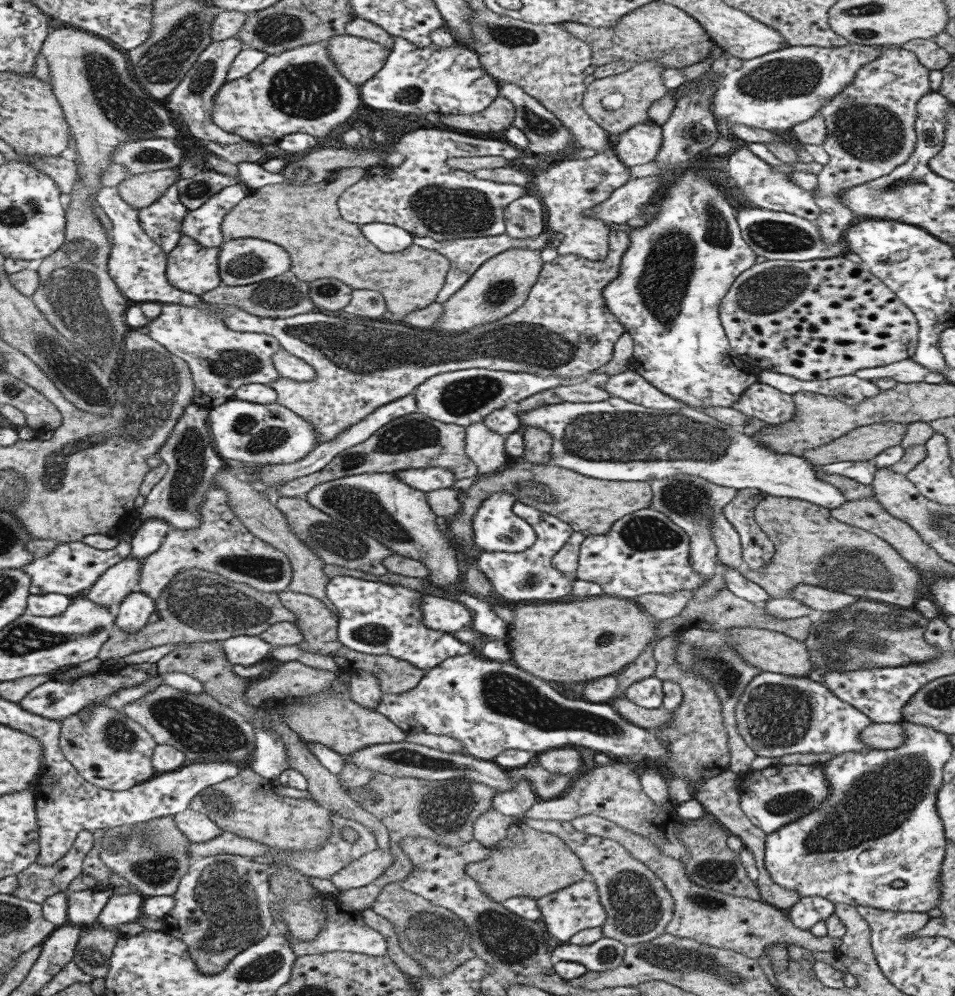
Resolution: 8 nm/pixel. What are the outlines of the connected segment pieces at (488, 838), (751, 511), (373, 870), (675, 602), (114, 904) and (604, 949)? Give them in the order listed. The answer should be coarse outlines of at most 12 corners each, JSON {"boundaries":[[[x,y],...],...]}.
{"boundaries":[[[491,808],[474,822],[474,839],[488,849],[507,838],[514,818]],[[744,488],[723,508],[741,538],[744,569],[773,557],[770,537],[755,521],[767,494]],[[376,848],[329,880],[338,892],[368,886],[388,870],[390,850]],[[691,593],[640,595],[634,601],[656,621],[679,616]],[[134,891],[114,895],[98,920],[118,929],[142,915],[144,897]],[[614,938],[552,947],[551,960],[604,972],[622,964],[627,947]]]}

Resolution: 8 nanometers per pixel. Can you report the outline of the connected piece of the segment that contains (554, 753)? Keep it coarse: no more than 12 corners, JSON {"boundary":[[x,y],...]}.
{"boundary":[[567,747],[539,753],[535,762],[552,774],[584,769],[580,751]]}

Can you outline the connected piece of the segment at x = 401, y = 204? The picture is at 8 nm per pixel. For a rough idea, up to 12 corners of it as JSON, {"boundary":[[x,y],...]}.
{"boundary":[[430,126],[340,195],[344,220],[437,241],[506,233],[523,186],[446,165],[524,151]]}

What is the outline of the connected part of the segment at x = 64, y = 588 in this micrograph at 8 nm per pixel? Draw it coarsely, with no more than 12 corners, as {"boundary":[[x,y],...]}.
{"boundary":[[131,541],[108,551],[58,544],[23,567],[30,594],[86,593],[130,557]]}

